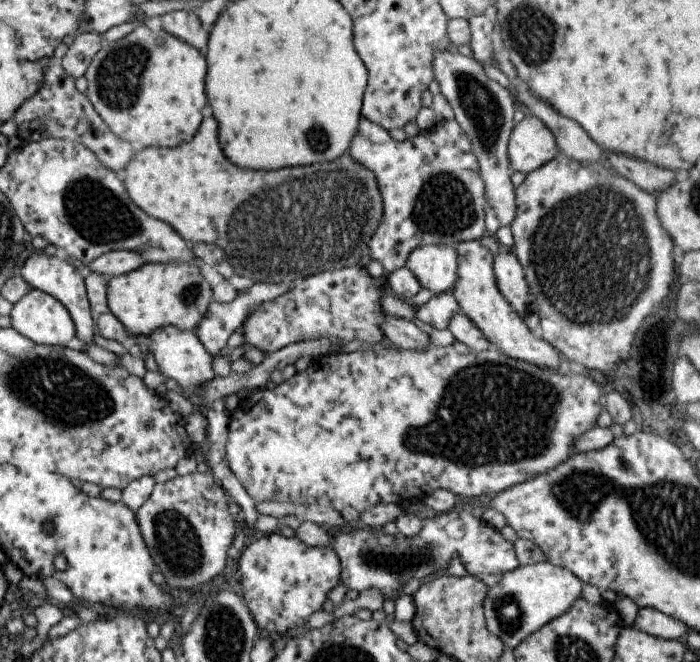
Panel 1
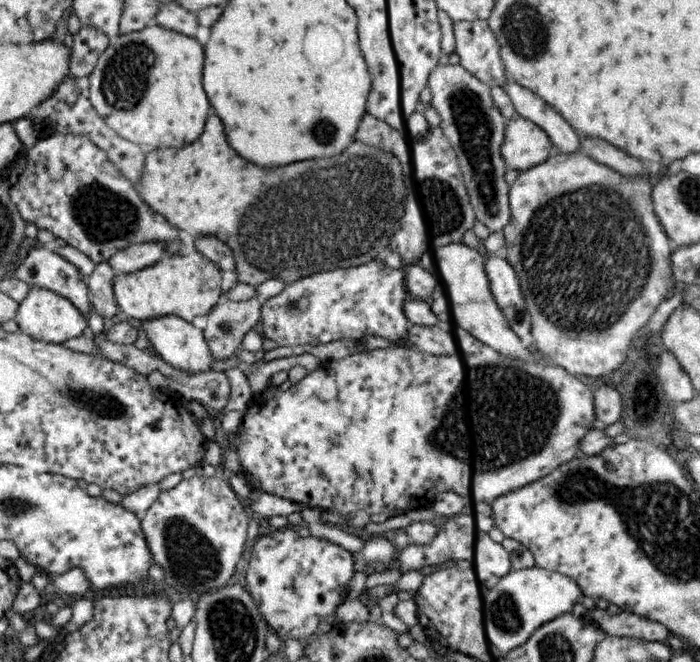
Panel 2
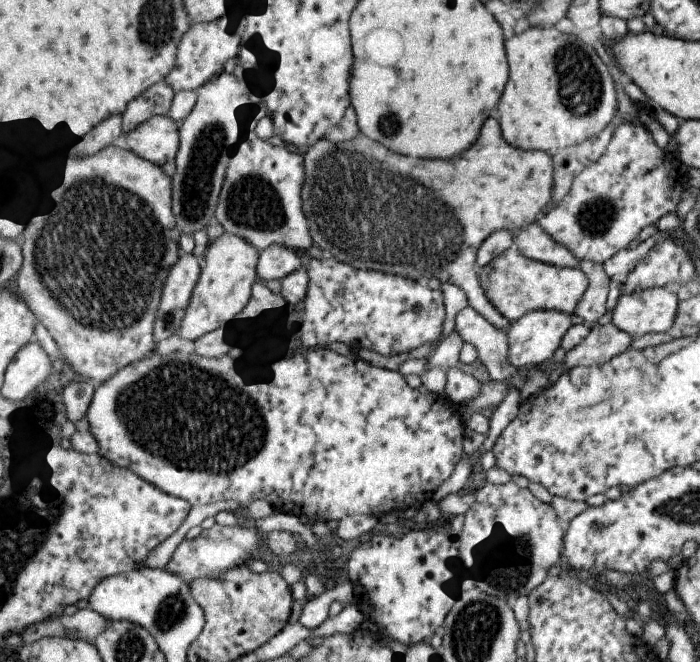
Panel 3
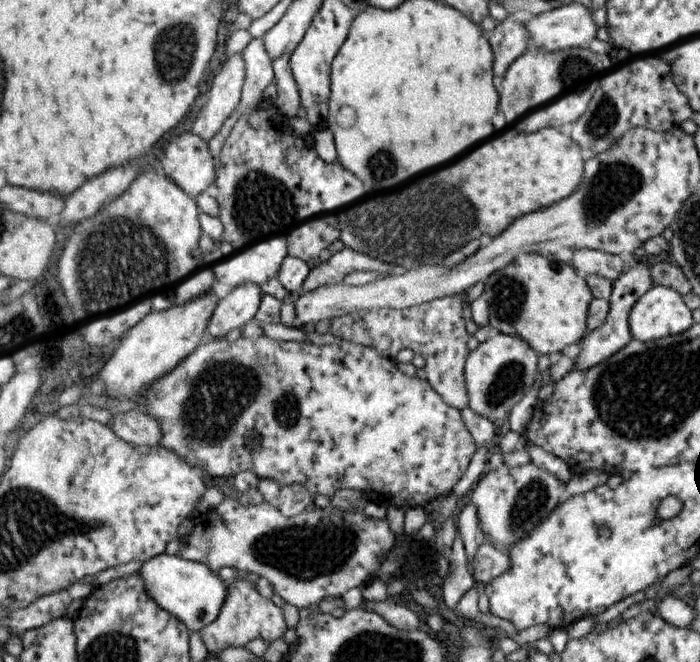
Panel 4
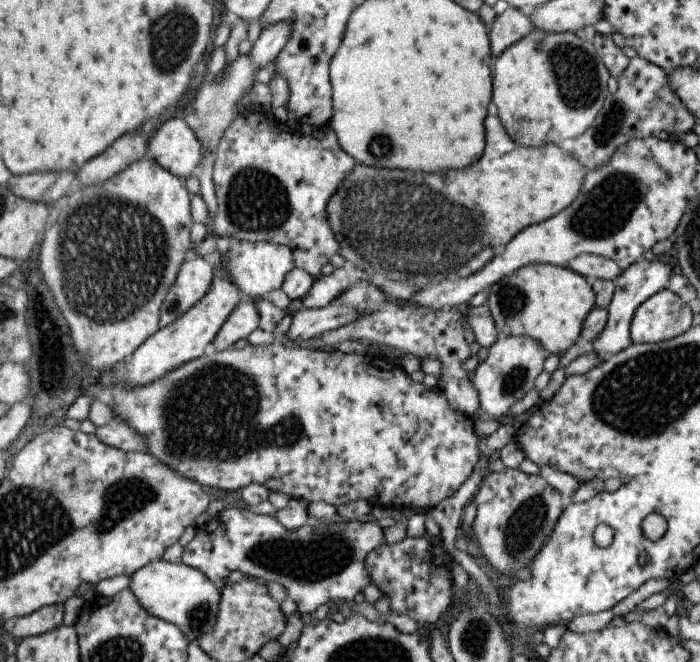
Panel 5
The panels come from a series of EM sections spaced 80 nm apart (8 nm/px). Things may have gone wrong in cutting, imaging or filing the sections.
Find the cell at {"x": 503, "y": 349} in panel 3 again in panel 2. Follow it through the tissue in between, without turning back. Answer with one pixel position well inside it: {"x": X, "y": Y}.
{"x": 228, "y": 324}

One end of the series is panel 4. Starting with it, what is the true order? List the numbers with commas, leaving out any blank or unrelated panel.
4, 5, 1, 2, 3

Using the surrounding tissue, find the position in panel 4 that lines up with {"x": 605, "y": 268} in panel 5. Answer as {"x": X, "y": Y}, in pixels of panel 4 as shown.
{"x": 602, "y": 262}

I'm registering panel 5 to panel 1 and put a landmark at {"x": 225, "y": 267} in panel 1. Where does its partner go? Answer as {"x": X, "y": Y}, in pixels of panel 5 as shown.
{"x": 474, "y": 267}

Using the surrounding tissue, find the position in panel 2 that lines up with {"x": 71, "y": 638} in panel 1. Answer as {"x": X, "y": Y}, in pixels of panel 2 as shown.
{"x": 76, "y": 637}

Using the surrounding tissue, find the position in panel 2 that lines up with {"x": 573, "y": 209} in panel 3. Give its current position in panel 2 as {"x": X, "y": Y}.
{"x": 130, "y": 208}

